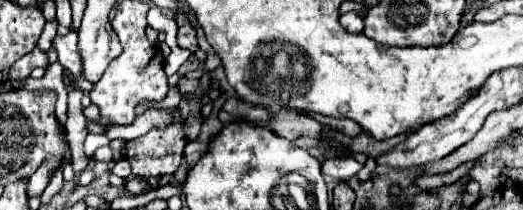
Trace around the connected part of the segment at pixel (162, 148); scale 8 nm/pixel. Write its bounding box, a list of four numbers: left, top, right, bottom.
[126,109,186,177]

